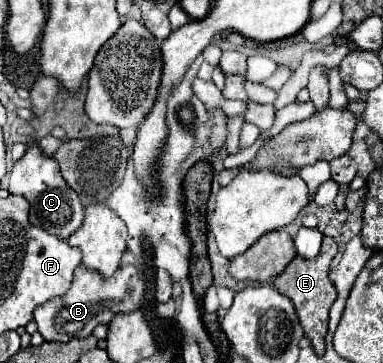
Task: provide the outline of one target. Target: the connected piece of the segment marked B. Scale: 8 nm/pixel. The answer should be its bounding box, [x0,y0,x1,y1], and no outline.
[35,265,145,341]

